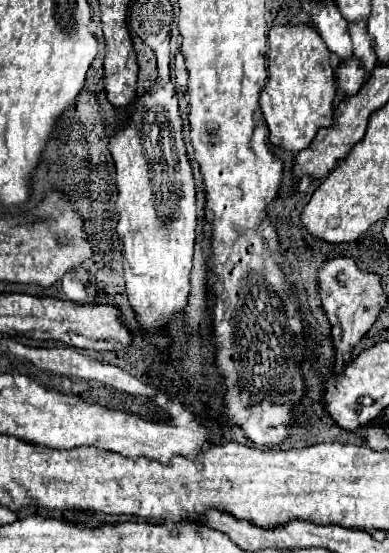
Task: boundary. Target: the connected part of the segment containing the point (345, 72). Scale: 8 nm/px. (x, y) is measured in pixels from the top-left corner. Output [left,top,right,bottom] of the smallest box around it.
[338,56,366,94]

